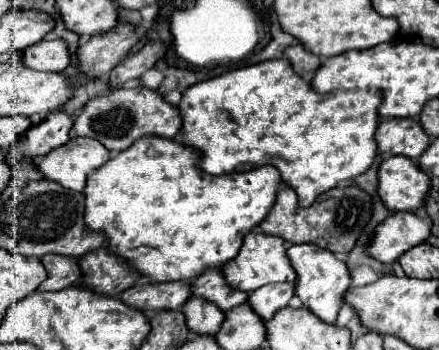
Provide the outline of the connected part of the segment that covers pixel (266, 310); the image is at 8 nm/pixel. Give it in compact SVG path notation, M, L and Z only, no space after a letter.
M281 282L281 284L267 284L261 286L259 290L249 294L249 304L255 308L255 312L263 318L269 320L279 308L285 308L289 300L295 294L295 282Z

